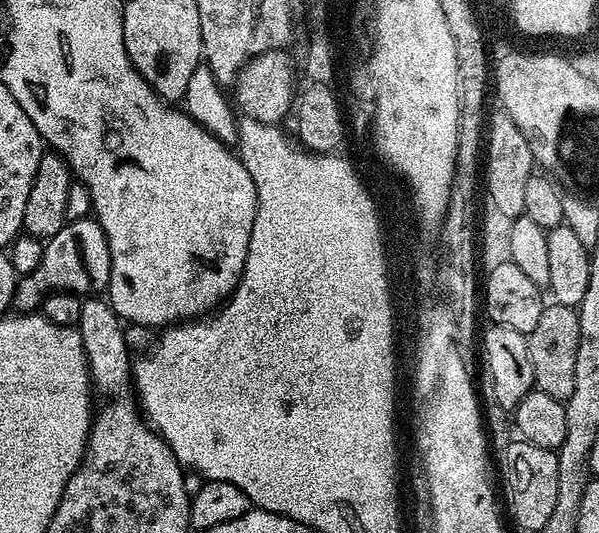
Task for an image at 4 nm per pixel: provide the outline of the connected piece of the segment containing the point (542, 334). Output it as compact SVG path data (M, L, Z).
M554 302L544 307L537 326L533 326L527 336L529 362L533 362L533 378L538 391L562 402L573 398L573 385L577 383L577 346L580 338L581 326L576 309Z

